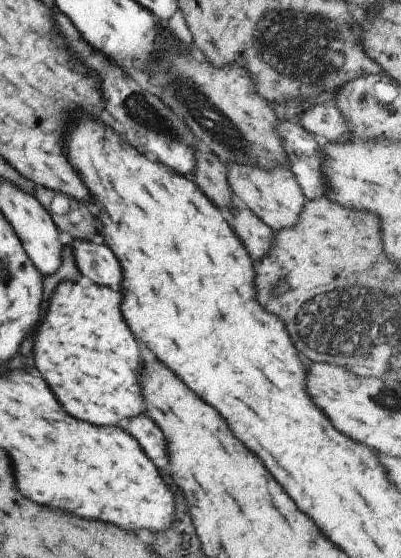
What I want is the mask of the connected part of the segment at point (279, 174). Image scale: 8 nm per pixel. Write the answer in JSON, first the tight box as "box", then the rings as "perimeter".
{"box":[224,162,306,232],"perimeter":[[[226,162],[224,165],[228,187],[238,203],[246,206],[274,232],[295,224],[306,197],[288,168],[278,164],[264,169],[238,162]]]}

